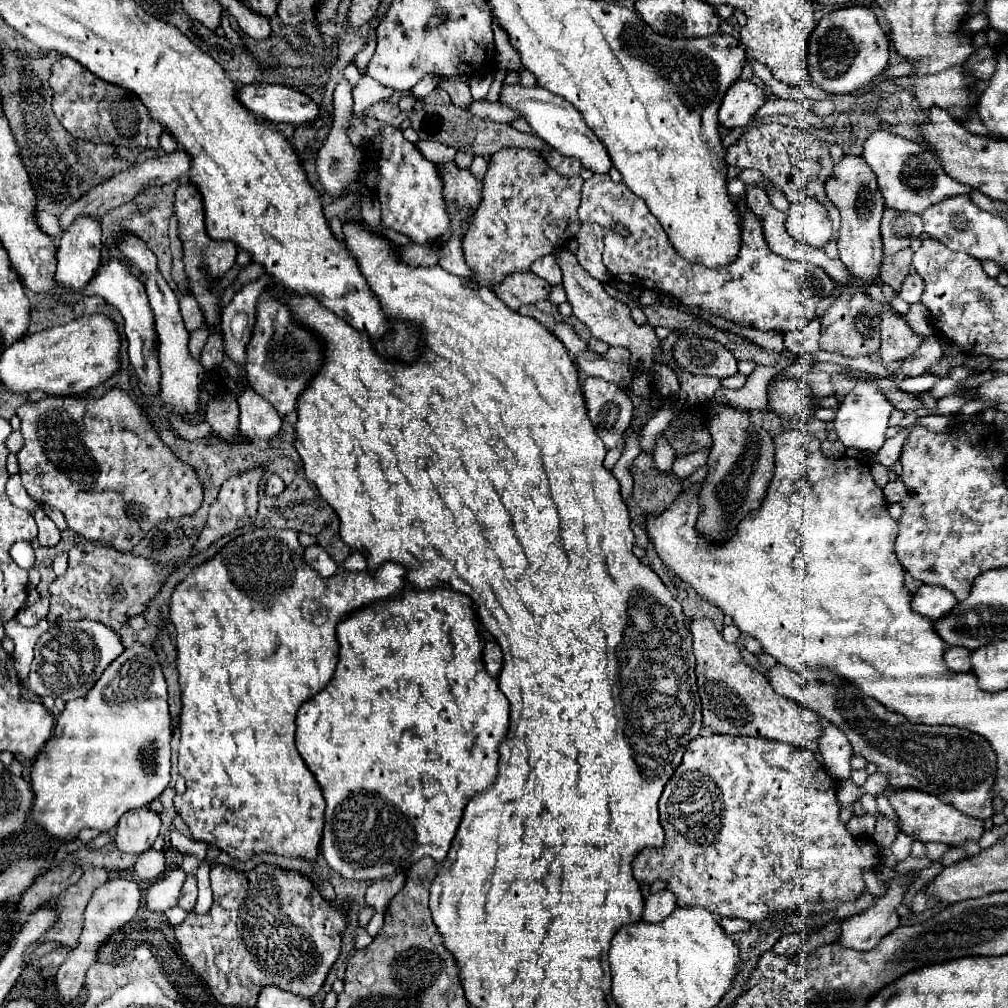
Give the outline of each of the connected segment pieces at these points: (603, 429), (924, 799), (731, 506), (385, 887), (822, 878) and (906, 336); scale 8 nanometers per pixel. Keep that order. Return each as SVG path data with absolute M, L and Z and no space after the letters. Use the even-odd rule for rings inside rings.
M591 376L583 382L583 396L587 404L587 416L603 444L609 450L623 448L623 434L633 414L631 398L619 388L619 384Z
M891 790L889 802L897 810L899 828L919 842L943 842L953 848L965 844L967 840L979 842L981 834L985 832L983 820L959 814L953 806L939 802L939 798L935 798L933 794L923 794L923 790Z
M711 402L709 430L713 436L713 448L707 458L707 476L699 488L701 514L697 518L697 532L711 544L725 544L737 530L739 522L753 510L757 510L767 494L767 486L773 478L773 440L765 430L749 426L749 414L733 410L725 404Z
M403 874L379 880L367 888L367 906L371 906L375 912L385 912L387 902L403 888Z
M721 734L697 736L697 738L695 738L695 742L691 742L691 746L687 746L687 752L683 754L683 762L681 762L681 766L675 770L675 774L671 776L671 780L665 784L665 790L663 790L663 794L661 794L661 798L659 798L659 814L661 814L661 826L663 826L663 830L665 830L665 844L663 844L661 848L647 848L647 850L643 850L641 854L637 854L635 862L633 862L633 878L639 882L639 886L643 886L643 884L653 884L655 880L663 880L663 882L665 882L665 888L667 888L667 890L671 890L671 892L675 894L675 898L677 898L677 906L701 906L701 908L709 910L713 916L717 916L717 918L733 916L733 918L745 918L745 920L749 920L749 922L761 922L763 918L767 918L769 916L777 916L778 914L784 915L787 914L787 912L796 911L803 919L806 919L809 916L821 914L825 912L825 910L835 910L835 906L827 906L827 904L857 900L857 898L865 892L863 872L865 872L865 870L877 870L877 868L883 864L883 860L881 860L881 848L875 844L875 840L873 840L873 838L855 838L855 836L847 830L847 824L843 824L843 822L841 822L841 818L839 818L839 814L841 814L841 806L839 806L839 802L837 802L837 790L839 790L839 788L837 788L837 786L839 786L839 782L837 782L837 780L833 780L831 776L827 776L825 768L815 760L815 756L813 756L811 752L803 750L803 748L787 746L787 744L783 744L783 742L771 742L771 740L765 740L765 738L747 738L747 736L727 738L727 736L721 736Z
M883 306L881 314L881 348L879 356L885 364L901 362L907 358L907 354L913 354L917 350L917 344L921 342L921 336L917 336L903 320L901 314L897 314L893 308Z

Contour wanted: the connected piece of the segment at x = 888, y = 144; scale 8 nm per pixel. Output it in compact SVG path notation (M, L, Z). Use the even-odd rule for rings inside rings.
M887 130L873 132L867 138L863 158L877 176L877 184L885 198L885 206L899 210L899 212L921 214L927 206L933 206L935 202L939 202L947 196L971 192L971 186L955 182L951 176L947 176L947 172L943 170L943 166L935 154L927 152L921 144L895 136Z

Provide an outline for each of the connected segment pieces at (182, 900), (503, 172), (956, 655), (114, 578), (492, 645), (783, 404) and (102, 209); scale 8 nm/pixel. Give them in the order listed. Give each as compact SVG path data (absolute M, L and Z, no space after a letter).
M187 876L185 884L183 884L183 890L179 894L177 906L189 912L195 906L195 900L197 900L197 880L195 880L195 876Z
M507 148L499 150L491 156L489 168L483 180L483 198L475 212L475 220L471 222L465 238L463 238L463 252L465 262L471 268L473 276L471 282L475 288L491 288L499 284L507 274L517 270L529 270L535 258L543 254L551 254L559 250L567 240L575 238L581 222L577 218L579 200L581 200L581 186L583 178L565 178L559 176L553 168L545 164L545 160L529 148Z
M951 646L947 652L945 652L945 664L951 668L951 670L957 670L957 672L969 672L971 670L971 660L969 660L971 652L965 650L963 646Z
M77 544L69 552L67 572L55 578L49 586L51 610L47 614L47 620L55 624L89 618L95 622L103 622L111 630L119 632L131 616L145 612L145 608L161 592L165 580L173 574L175 568L177 564L173 568L167 568L143 556L117 552L115 548L105 544Z
M487 638L487 640L485 640L485 646L483 646L483 656L481 656L481 658L483 658L483 664L485 664L487 672L489 672L493 678L497 678L497 674L499 674L499 670L501 670L501 664L503 664L499 644Z
M773 376L767 386L767 408L775 412L781 420L797 418L801 426L815 418L815 396L807 382L799 378L777 378Z
M177 150L177 152L173 152L173 154L163 154L163 156L157 156L157 158L153 158L153 160L145 160L145 162L141 162L141 164L135 164L135 166L127 168L125 172L119 172L119 174L115 174L113 178L105 180L103 184L95 186L95 188L89 190L85 196L81 196L75 204L71 204L71 206L61 214L61 228L63 228L63 230L69 228L71 222L73 222L73 218L75 218L75 216L81 216L81 214L89 214L89 216L103 218L105 212L113 210L113 208L117 208L117 206L121 206L121 204L131 202L131 200L133 200L139 192L143 192L145 188L169 184L171 180L185 176L185 174L189 172L189 164L191 164L191 162L189 162L189 158L187 158L187 154L185 154L183 150Z

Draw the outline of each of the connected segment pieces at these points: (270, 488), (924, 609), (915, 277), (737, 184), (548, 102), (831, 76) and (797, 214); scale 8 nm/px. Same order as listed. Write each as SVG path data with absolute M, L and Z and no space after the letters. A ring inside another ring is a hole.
M273 474L273 476L267 480L265 494L267 494L267 496L279 496L283 490L285 490L285 482L283 482L277 474Z
M921 586L913 594L913 610L925 618L931 618L933 622L939 618L945 618L953 606L957 604L957 598L949 592L943 590L941 586Z
M911 272L911 274L905 278L905 282L903 282L901 290L899 290L899 296L901 296L907 304L915 304L915 302L919 302L921 294L923 294L923 278L921 278L917 272Z
M735 178L735 180L727 180L727 188L729 188L729 194L733 194L733 198L747 198L747 184L745 182L741 182L739 178Z
M521 84L517 86L503 86L499 100L505 106L515 106L515 110L523 110L523 116L531 124L531 128L537 132L539 138L543 138L551 148L561 152L563 156L573 156L581 162L583 168L591 170L593 174L607 174L611 170L611 158L603 146L603 142L595 136L593 130L585 126L585 120L579 110L575 110L567 100L551 94L545 88L525 88Z
M849 6L823 14L807 42L807 66L813 86L831 94L851 94L867 86L887 68L889 40L867 6Z
M805 198L803 202L791 204L785 228L795 242L803 242L811 248L823 248L833 240L829 214L813 198Z

